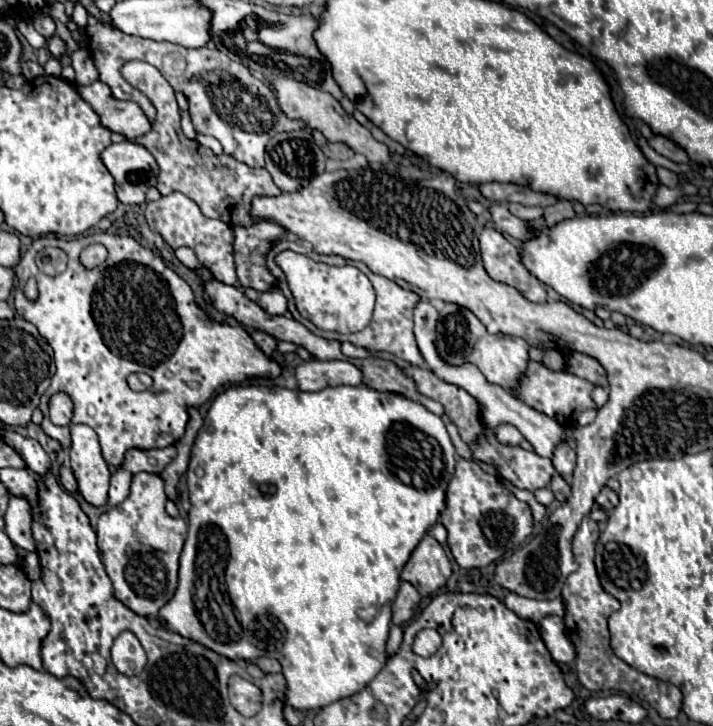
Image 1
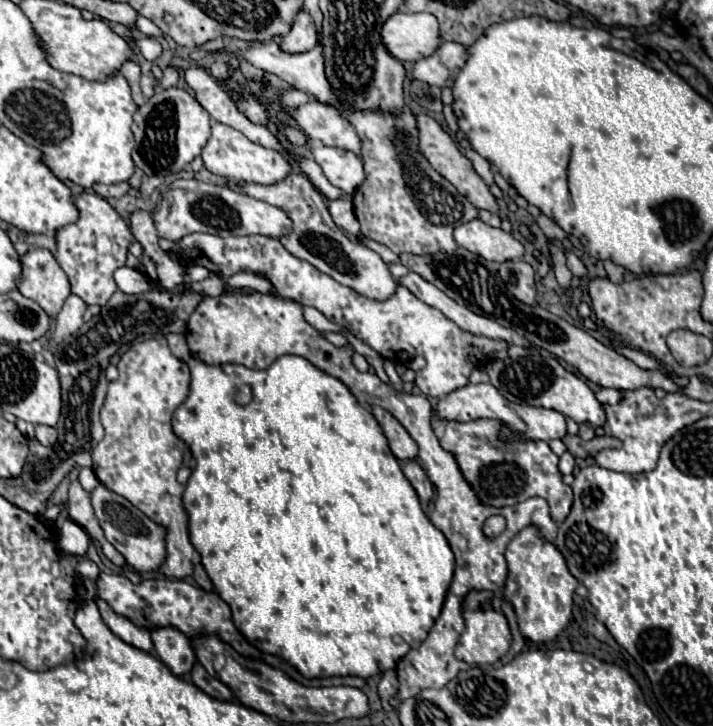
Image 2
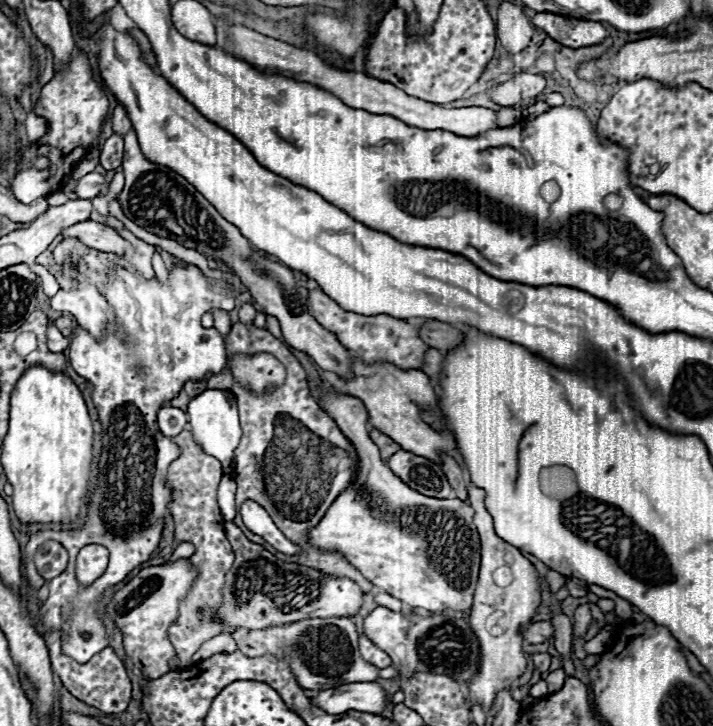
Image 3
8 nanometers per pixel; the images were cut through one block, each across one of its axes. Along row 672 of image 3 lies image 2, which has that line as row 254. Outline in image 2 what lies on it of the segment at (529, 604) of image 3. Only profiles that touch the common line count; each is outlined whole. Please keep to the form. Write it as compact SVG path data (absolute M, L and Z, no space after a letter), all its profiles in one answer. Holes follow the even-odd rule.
M478 218L460 224L454 230L454 240L458 246L492 262L516 260L524 256L524 246L512 234L502 228L492 228Z

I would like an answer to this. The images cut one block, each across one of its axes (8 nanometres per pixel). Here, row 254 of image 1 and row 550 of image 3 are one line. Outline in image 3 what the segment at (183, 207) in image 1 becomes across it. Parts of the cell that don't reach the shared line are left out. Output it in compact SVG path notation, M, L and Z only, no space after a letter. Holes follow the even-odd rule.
M184 430L180 432L174 442L182 446L182 456L170 464L166 486L172 486L174 490L174 502L170 504L170 514L176 522L176 540L178 542L192 542L196 546L194 556L190 562L198 568L198 578L186 596L186 600L180 604L180 616L178 622L168 630L170 642L174 644L174 650L180 658L188 660L206 640L214 638L216 634L224 634L226 626L216 618L216 608L222 602L220 590L224 586L224 574L232 568L234 552L226 540L224 534L224 520L216 502L218 484L222 480L222 464L208 456L194 440L192 432Z

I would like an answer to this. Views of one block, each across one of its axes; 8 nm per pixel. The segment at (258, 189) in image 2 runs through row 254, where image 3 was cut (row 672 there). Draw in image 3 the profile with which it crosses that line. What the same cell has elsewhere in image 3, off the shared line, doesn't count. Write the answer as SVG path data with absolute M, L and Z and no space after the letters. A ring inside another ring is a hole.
M350 618L300 620L294 624L280 624L262 630L240 628L232 636L238 644L238 650L242 650L248 656L262 656L266 652L288 656L292 672L296 674L300 686L306 690L318 692L324 688L334 688L336 684L378 680L380 670L360 656L358 630Z

